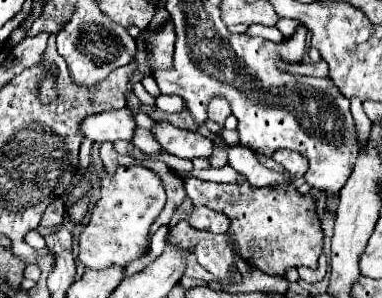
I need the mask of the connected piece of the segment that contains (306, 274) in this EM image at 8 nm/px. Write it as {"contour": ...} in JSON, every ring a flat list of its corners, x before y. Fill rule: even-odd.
{"contour":[[322,254,320,260,318,260,318,268,306,268,306,266,300,266,298,268,298,274,302,280,308,280,308,282,320,282,326,274,326,256]]}

